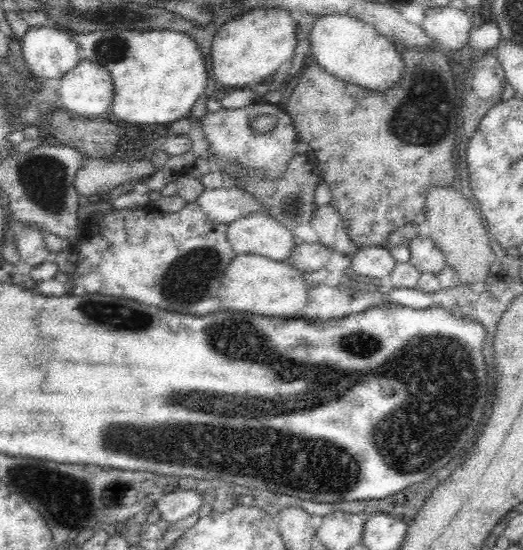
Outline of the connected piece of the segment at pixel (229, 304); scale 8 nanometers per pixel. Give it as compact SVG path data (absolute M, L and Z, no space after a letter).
M235 254L225 271L218 293L224 310L284 319L294 317L294 313L304 317L303 309L308 298L307 275L296 268L264 255Z

